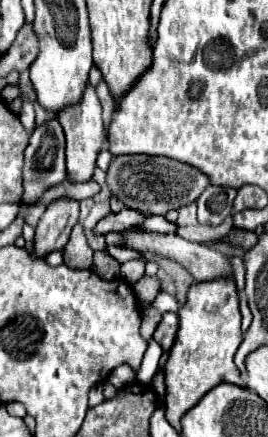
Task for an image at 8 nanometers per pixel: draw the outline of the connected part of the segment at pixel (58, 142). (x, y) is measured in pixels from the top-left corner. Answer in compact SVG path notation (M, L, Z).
M49 120L45 126L35 128L29 146L25 148L23 164L23 204L37 204L45 190L57 186L65 180L65 136L59 120Z

